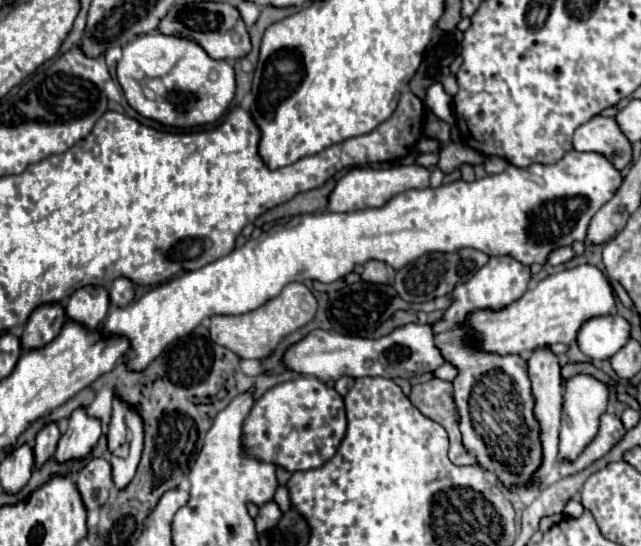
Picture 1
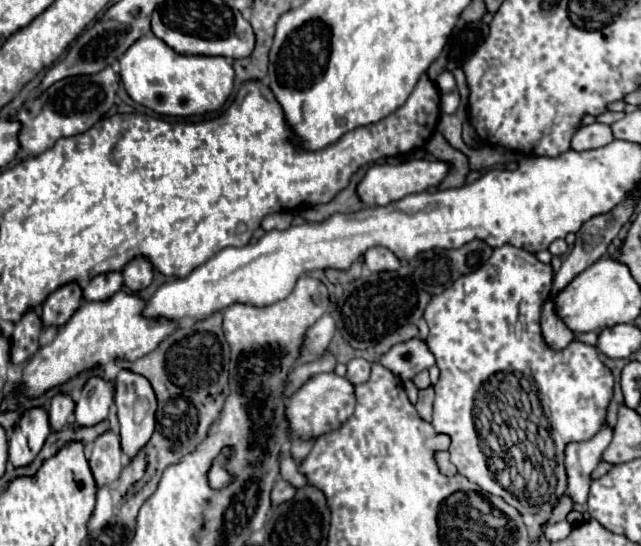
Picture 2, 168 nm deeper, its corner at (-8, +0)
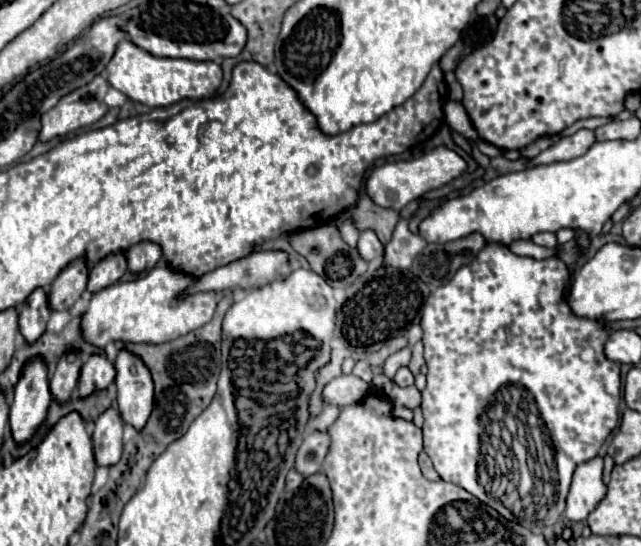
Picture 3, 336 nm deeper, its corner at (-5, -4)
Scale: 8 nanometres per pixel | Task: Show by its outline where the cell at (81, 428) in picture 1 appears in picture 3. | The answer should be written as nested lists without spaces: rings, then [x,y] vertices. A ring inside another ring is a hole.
[[[92,355],[84,363],[78,381],[78,393],[82,399],[90,397],[94,391],[106,389],[116,377],[114,365],[104,355]]]

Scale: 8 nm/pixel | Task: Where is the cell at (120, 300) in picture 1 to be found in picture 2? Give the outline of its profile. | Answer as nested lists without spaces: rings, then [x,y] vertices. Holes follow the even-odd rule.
[[[139,255],[123,267],[123,277],[125,277],[125,285],[131,291],[141,291],[153,279],[153,263],[147,257]]]

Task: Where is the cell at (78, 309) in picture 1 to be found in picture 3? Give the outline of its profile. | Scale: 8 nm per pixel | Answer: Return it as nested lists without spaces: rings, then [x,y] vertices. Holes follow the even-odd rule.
[[[124,253],[108,255],[96,267],[92,267],[90,277],[88,277],[88,291],[98,293],[100,289],[106,289],[106,287],[114,285],[124,273],[126,273]]]

